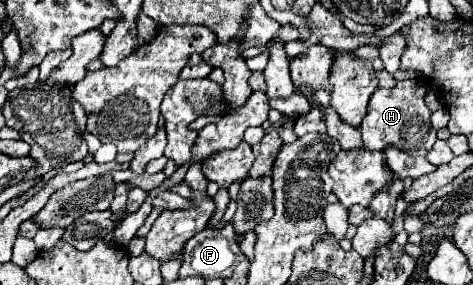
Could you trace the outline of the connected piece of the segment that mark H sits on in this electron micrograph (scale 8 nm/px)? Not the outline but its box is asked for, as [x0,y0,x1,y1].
[360,79,436,155]

